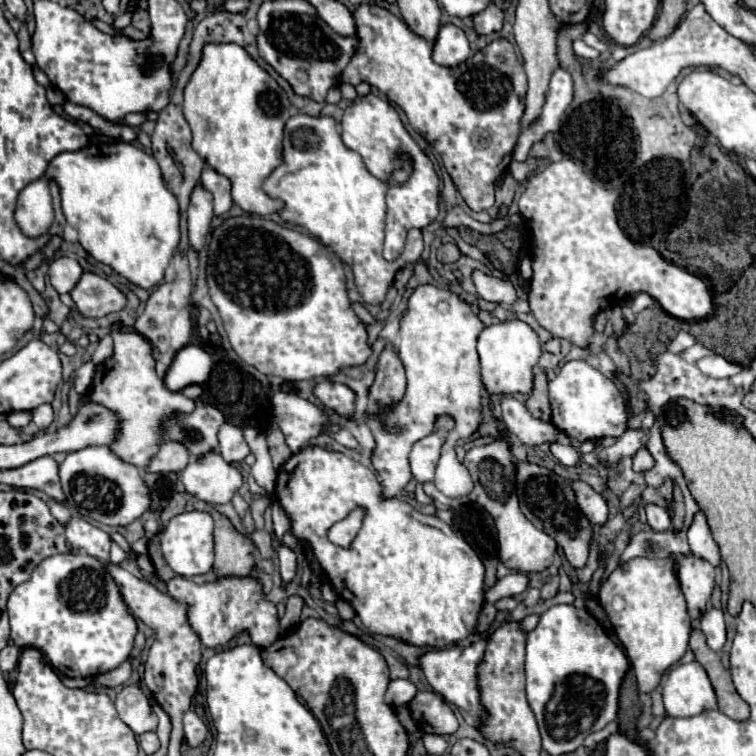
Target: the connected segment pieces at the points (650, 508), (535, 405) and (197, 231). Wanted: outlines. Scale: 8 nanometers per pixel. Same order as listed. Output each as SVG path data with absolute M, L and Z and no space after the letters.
M646 505L646 515L648 515L648 525L658 531L658 533L668 533L672 531L672 521L670 513L658 505Z
M536 369L534 389L526 401L528 411L542 421L550 421L550 403L548 403L548 379L542 369Z
M196 185L190 195L190 207L188 207L188 235L190 235L190 245L196 251L204 247L204 239L210 229L212 215L214 213L212 213L210 193L206 193L202 185Z

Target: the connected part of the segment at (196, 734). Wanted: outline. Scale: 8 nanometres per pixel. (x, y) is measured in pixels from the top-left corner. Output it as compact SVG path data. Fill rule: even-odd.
M190 710L184 715L184 738L187 745L190 747L198 747L205 740L207 734L207 727L205 723L199 718L195 711ZM200 741L200 743L198 743ZM196 743L196 745L194 745Z

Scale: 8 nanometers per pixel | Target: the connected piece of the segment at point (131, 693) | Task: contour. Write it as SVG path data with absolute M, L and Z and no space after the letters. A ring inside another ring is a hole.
M138 685L122 687L122 691L116 695L116 711L136 735L156 731L158 727L158 717Z

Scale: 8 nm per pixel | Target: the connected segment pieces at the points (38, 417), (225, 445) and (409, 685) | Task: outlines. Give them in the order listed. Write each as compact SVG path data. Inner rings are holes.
M40 405L34 411L34 423L38 427L48 427L52 423L52 407L50 405Z
M230 423L222 425L218 439L220 439L220 455L228 463L240 463L250 453L250 447L248 447L242 431Z
M394 679L388 685L386 691L386 703L390 707L400 707L400 705L408 705L416 695L416 685L410 679Z

